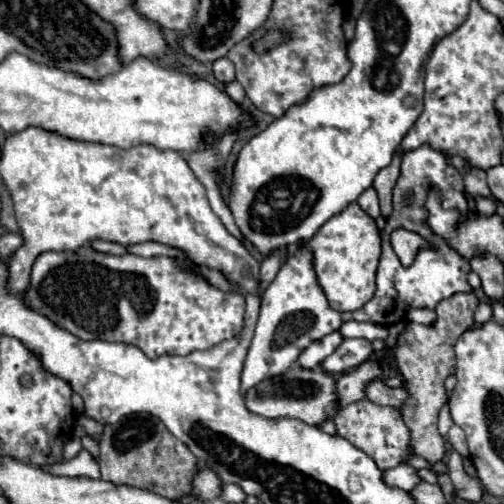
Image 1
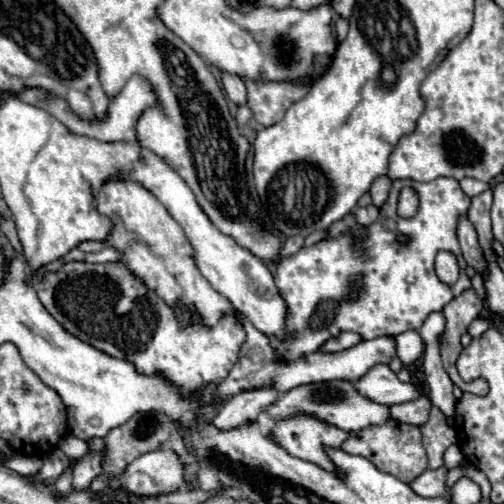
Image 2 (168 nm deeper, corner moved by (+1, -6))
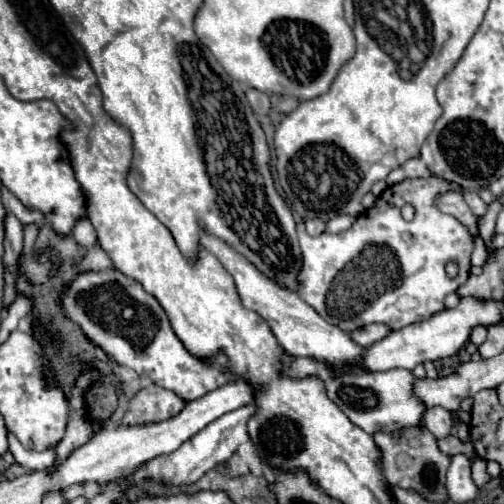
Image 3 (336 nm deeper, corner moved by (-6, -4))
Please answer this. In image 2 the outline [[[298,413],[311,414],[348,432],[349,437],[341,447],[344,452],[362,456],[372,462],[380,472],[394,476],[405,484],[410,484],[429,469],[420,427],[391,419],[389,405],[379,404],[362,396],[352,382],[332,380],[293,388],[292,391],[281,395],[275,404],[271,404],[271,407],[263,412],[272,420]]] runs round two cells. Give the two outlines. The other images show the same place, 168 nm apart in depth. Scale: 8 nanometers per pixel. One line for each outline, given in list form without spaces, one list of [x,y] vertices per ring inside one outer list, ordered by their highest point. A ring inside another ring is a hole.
[[[346,380],[311,383],[293,388],[292,391],[281,395],[275,404],[271,404],[271,407],[263,412],[272,420],[298,413],[311,414],[348,433],[358,432],[371,426],[379,426],[387,423],[387,420],[391,420],[389,405],[379,404],[362,396],[355,388],[354,383]]]
[[[394,419],[387,420],[387,423],[379,426],[363,428],[358,432],[349,432],[349,437],[342,443],[341,449],[347,454],[362,456],[365,460],[372,462],[380,472],[394,476],[405,484],[410,484],[422,472],[429,469],[420,427],[401,423]]]

